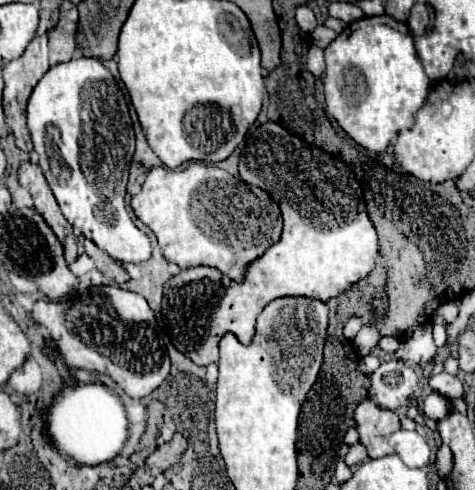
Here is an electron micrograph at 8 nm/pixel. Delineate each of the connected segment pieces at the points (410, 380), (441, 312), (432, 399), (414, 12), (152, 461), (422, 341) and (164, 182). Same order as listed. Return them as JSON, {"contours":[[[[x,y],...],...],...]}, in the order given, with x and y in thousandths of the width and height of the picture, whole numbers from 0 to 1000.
{"contours":[[[[844,735],[806,739],[781,767],[777,812],[815,837],[836,837],[853,829],[865,804],[882,792],[878,767],[865,747]]],[[[937,616],[937,620],[928,620],[928,624],[916,633],[912,657],[933,657],[933,661],[941,661],[941,657],[954,657],[954,653],[962,649],[962,641],[966,641],[966,629],[962,629],[954,616]]],[[[907,800],[895,816],[891,816],[891,845],[916,861],[933,857],[937,849],[945,849],[949,841],[949,820],[945,812],[937,812],[924,800]]],[[[874,8],[865,16],[865,33],[861,33],[861,61],[874,73],[891,73],[903,49],[903,20],[895,8]]],[[[368,886],[360,894],[360,902],[335,910],[314,935],[309,935],[309,951],[331,959],[331,963],[347,963],[352,955],[360,955],[364,947],[373,947],[385,931],[385,922],[394,918],[394,898],[381,886]]],[[[878,669],[861,694],[844,698],[840,714],[832,718],[832,731],[865,735],[869,743],[895,743],[899,735],[916,731],[920,722],[924,722],[924,710],[916,706],[912,686],[886,678],[886,669]]],[[[406,331],[389,343],[322,343],[309,355],[309,367],[297,380],[297,392],[280,400],[276,420],[288,437],[288,445],[309,457],[322,478],[331,482],[331,494],[343,510],[343,522],[373,539],[377,547],[402,547],[402,543],[448,543],[465,551],[474,563],[486,563],[486,571],[507,576],[516,571],[520,543],[549,527],[558,510],[587,494],[596,473],[596,445],[587,433],[583,412],[571,408],[571,400],[541,384],[524,380],[482,351],[436,339],[427,331]]]]}

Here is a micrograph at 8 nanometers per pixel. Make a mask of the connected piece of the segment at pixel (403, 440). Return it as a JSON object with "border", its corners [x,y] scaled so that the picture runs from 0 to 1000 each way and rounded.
{"border":[[[840,878],[819,894],[819,906],[861,955],[895,955],[903,947],[907,918],[895,894],[886,894],[878,882]]]}

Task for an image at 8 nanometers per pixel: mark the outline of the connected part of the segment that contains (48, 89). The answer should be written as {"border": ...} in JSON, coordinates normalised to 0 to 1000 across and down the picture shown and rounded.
{"border":[[[166,118],[112,135],[74,176],[57,212],[57,257],[74,310],[82,314],[82,339],[154,465],[166,465],[179,486],[196,490],[238,531],[251,535],[309,535],[318,527],[318,494],[297,473],[263,429],[263,388],[246,388],[246,404],[213,412],[204,380],[187,380],[187,363],[171,355],[171,192],[179,176],[196,167],[229,167],[229,143],[204,118]]]}

